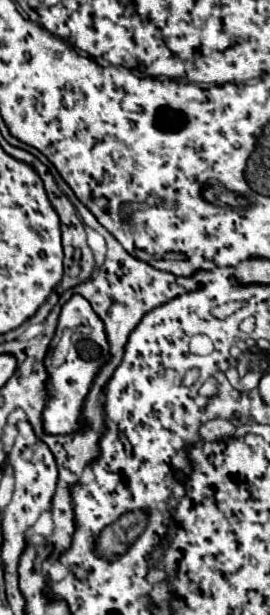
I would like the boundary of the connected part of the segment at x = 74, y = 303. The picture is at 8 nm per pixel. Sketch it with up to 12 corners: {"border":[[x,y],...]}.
{"border":[[82,295],[62,307],[52,345],[72,331],[66,361],[44,359],[48,435],[80,429],[98,369],[110,359],[104,323]]}

